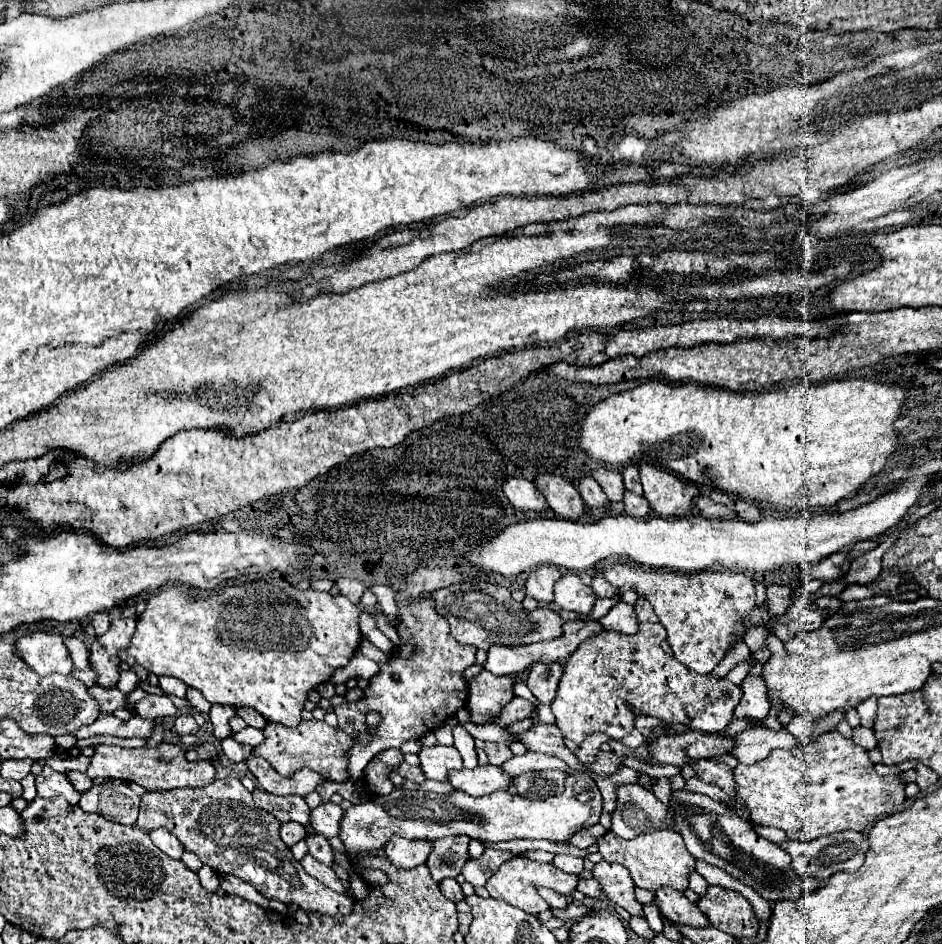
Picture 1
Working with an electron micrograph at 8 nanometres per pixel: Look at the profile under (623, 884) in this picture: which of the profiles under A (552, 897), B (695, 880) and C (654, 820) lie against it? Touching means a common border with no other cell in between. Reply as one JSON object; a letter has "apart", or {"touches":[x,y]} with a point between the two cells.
{"A":"apart","B":"apart","C":"apart"}

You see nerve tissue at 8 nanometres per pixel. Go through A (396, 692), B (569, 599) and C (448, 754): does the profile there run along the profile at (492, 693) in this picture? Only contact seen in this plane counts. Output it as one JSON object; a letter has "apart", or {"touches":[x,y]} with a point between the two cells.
{"A":{"touches":[467,695]},"B":"apart","C":"apart"}

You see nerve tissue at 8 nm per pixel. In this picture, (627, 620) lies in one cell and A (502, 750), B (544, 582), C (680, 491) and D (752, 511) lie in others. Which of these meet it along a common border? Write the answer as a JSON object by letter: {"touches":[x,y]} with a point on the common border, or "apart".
{"A":"apart","B":"apart","C":"apart","D":"apart"}

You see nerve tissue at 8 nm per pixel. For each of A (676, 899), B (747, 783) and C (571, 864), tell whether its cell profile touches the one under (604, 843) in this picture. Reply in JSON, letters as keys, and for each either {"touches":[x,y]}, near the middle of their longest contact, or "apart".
{"A":{"touches":[669,886]},"B":"apart","C":"apart"}

